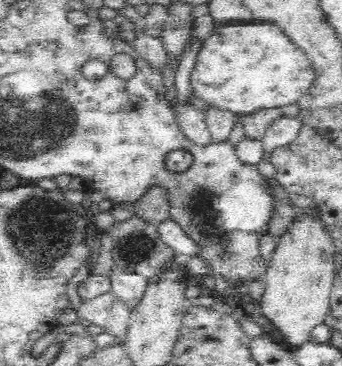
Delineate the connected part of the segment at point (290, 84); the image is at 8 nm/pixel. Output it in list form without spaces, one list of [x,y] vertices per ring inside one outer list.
[[[217,25],[196,55],[190,87],[194,97],[202,99],[208,108],[245,116],[258,110],[296,104],[312,78],[310,60],[276,25]]]

